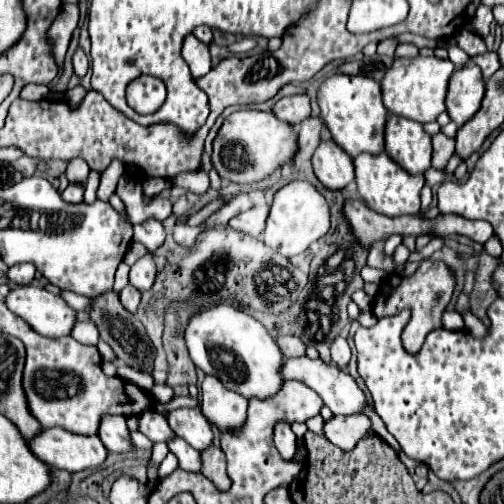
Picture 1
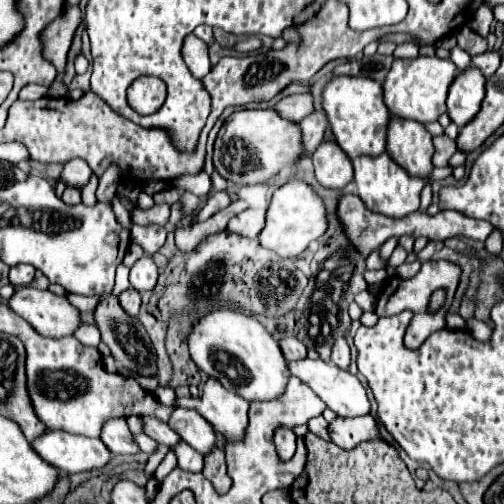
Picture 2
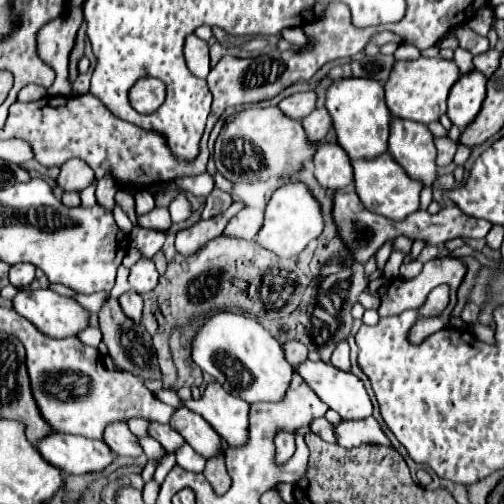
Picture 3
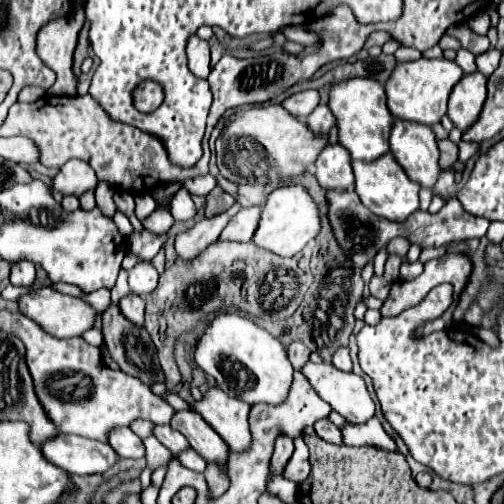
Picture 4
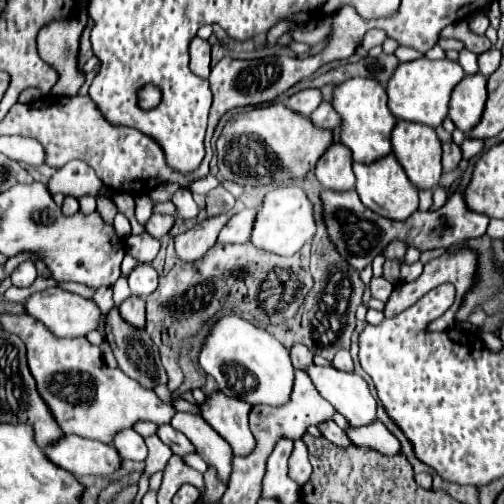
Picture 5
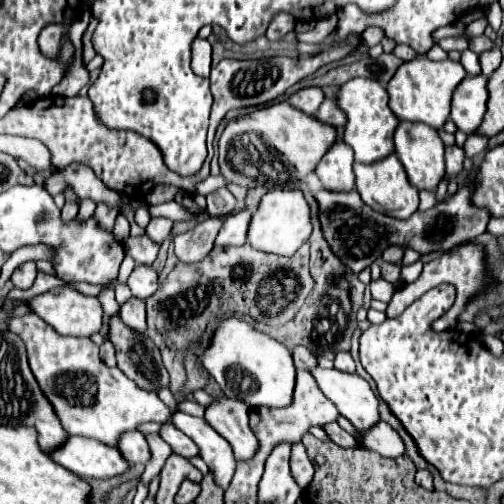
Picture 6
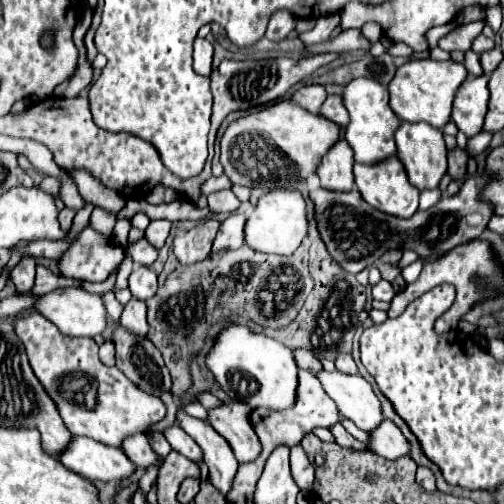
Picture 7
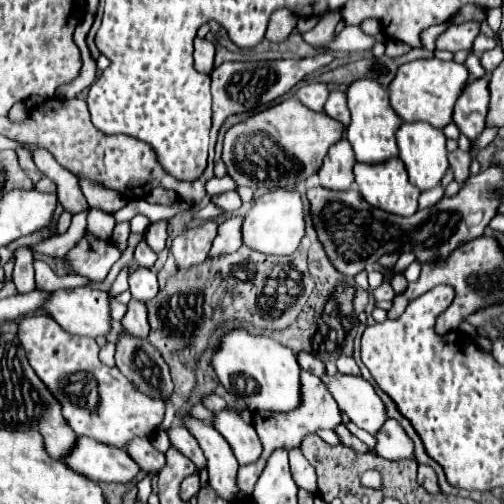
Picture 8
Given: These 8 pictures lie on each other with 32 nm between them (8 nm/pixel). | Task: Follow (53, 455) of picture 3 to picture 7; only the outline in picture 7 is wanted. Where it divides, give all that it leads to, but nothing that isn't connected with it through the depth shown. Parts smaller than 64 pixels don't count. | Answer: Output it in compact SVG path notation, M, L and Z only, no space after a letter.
M74 436L56 460L88 480L120 480L134 472L132 462L120 448L108 448L84 436Z

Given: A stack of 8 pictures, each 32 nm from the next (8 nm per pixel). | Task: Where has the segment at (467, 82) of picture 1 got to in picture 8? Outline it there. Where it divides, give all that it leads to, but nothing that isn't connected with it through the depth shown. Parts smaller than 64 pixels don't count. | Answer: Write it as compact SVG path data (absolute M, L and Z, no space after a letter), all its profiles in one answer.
M490 76L470 80L456 100L452 120L460 128L460 132L468 136L468 140L474 140L484 130L484 120L490 100L488 80Z

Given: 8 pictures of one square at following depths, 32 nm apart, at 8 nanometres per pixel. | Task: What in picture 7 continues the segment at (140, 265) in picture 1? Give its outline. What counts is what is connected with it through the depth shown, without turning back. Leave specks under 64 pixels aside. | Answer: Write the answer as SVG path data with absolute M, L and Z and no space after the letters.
M136 266L128 278L128 288L132 292L134 298L138 300L148 300L154 296L154 292L158 290L158 282L156 282L156 272L148 266Z

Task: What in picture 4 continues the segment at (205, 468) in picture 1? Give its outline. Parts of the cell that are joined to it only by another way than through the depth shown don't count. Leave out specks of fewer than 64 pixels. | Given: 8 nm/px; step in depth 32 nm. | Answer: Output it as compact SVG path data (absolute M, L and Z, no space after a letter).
M208 462L208 464L206 464L204 478L206 478L206 482L208 482L210 492L212 492L214 498L216 498L216 496L222 496L222 494L228 490L228 486L230 486L228 474L226 474L226 472L222 470L222 466L216 464L216 462Z

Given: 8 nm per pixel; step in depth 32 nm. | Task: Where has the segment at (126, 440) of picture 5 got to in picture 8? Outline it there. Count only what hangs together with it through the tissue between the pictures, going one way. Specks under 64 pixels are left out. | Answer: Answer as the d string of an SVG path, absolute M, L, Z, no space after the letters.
M132 438L126 444L126 452L144 472L158 472L164 468L164 454L160 454L148 438Z

